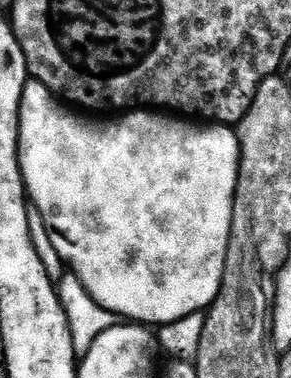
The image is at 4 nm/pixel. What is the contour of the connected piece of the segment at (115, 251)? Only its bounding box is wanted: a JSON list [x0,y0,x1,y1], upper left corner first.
[19,80,241,324]

